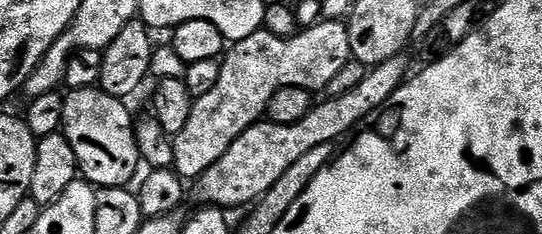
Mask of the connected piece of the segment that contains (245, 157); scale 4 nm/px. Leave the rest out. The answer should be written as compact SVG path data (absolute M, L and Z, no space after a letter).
M400 55L393 59L385 59L385 63L372 65L367 70L365 79L361 84L353 87L353 91L345 91L345 95L327 97L323 102L312 104L311 109L297 123L273 123L266 119L260 119L254 125L250 125L209 167L200 177L194 178L195 197L207 207L218 207L224 211L239 209L242 205L250 206L258 202L313 147L321 147L338 142L338 137L343 137L347 132L358 130L363 122L376 113L396 93L407 80L411 61L407 55Z

